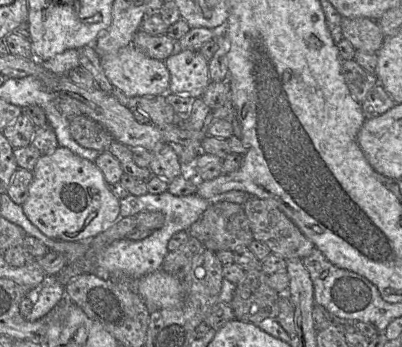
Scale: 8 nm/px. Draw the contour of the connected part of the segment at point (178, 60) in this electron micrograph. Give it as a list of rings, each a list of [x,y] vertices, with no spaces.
[[[177,49],[164,62],[170,73],[170,94],[202,97],[211,79],[208,61],[199,51]]]

